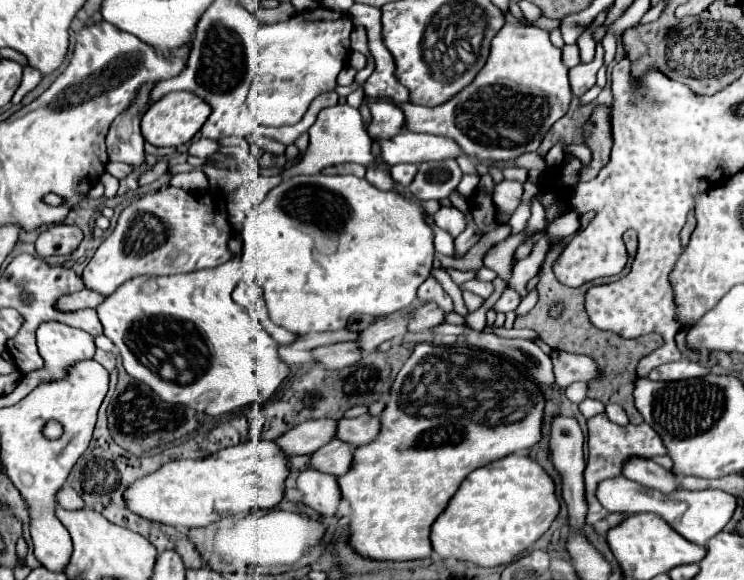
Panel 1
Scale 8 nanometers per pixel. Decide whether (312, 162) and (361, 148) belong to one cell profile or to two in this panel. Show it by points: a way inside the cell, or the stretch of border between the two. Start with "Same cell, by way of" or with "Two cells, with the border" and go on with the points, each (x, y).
Same cell, by way of (343, 143)

